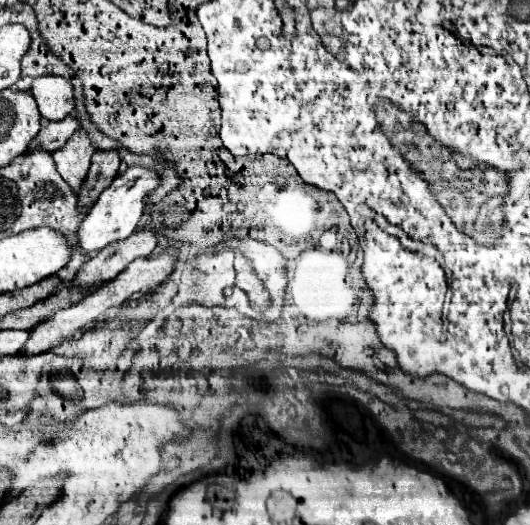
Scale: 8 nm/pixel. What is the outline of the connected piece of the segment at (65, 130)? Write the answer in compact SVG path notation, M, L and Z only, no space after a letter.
M70 115L66 119L62 119L62 123L48 123L48 127L42 127L40 133L34 137L34 141L30 143L26 153L32 153L36 147L38 149L42 147L44 151L56 151L68 141L68 137L76 129L80 129L78 121L74 117L70 117Z

